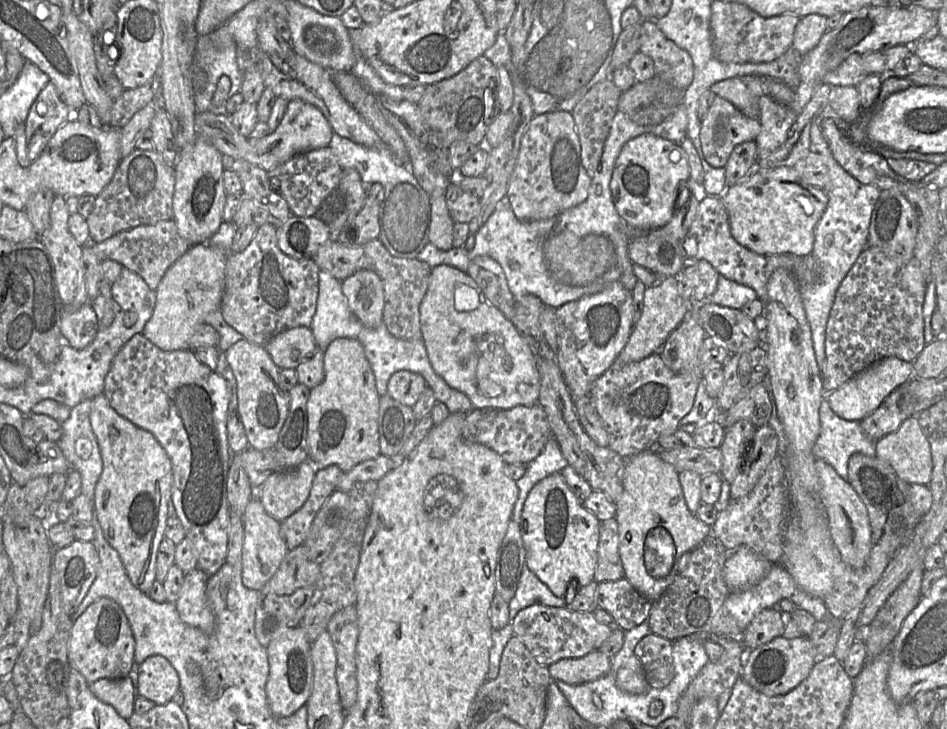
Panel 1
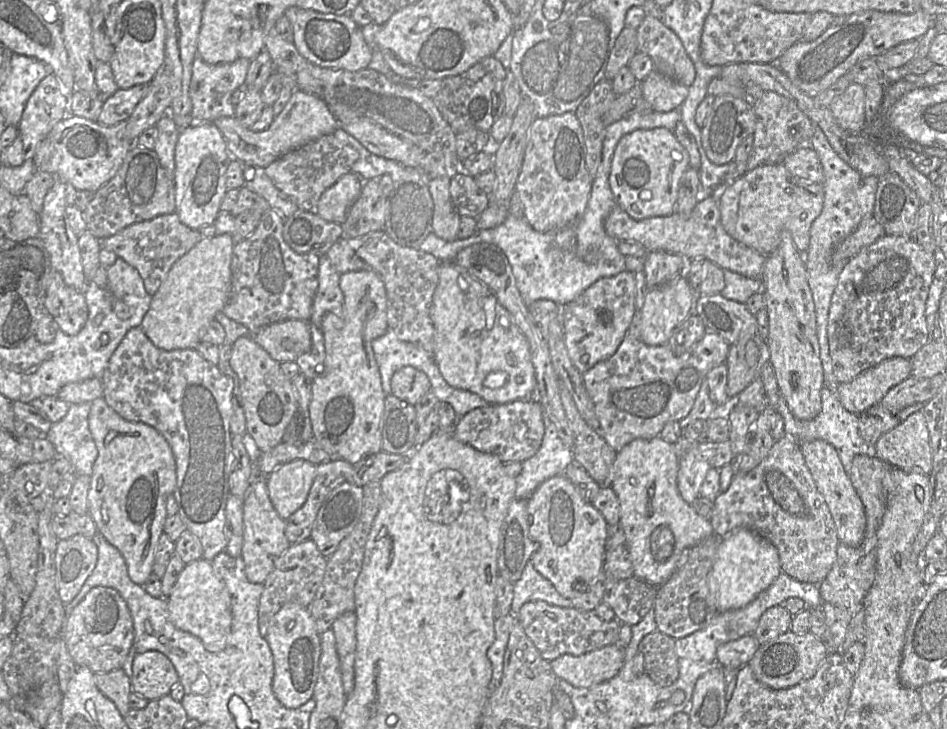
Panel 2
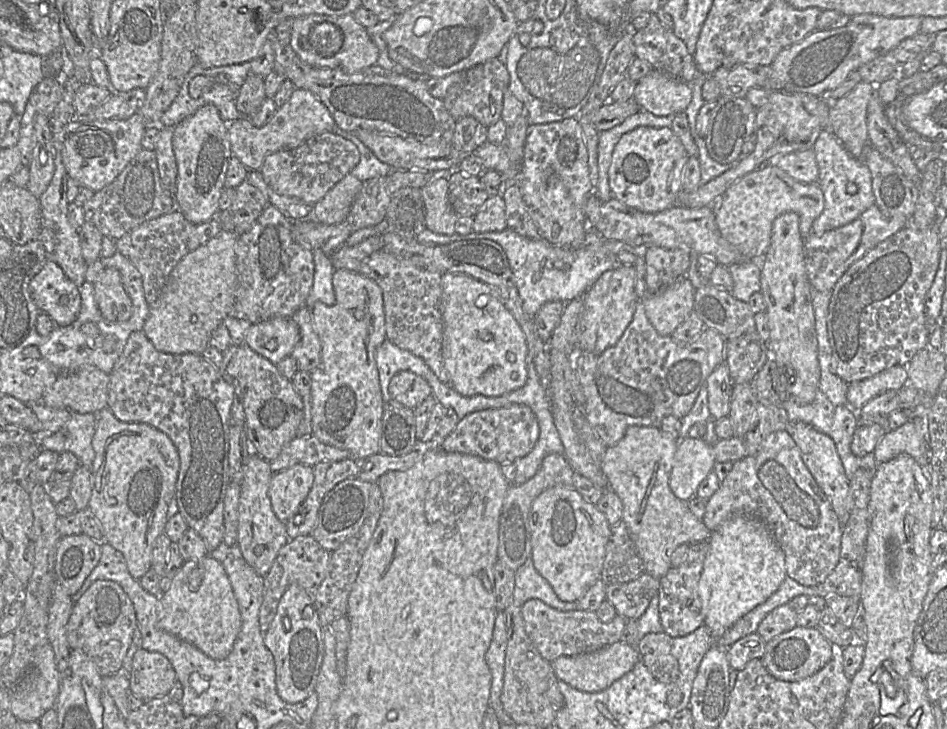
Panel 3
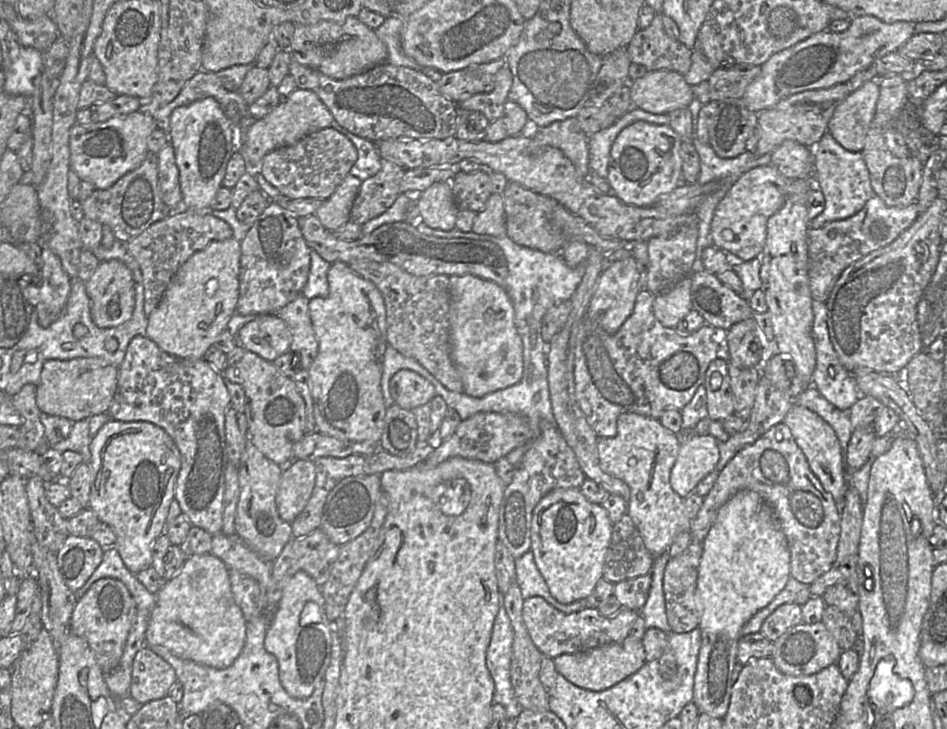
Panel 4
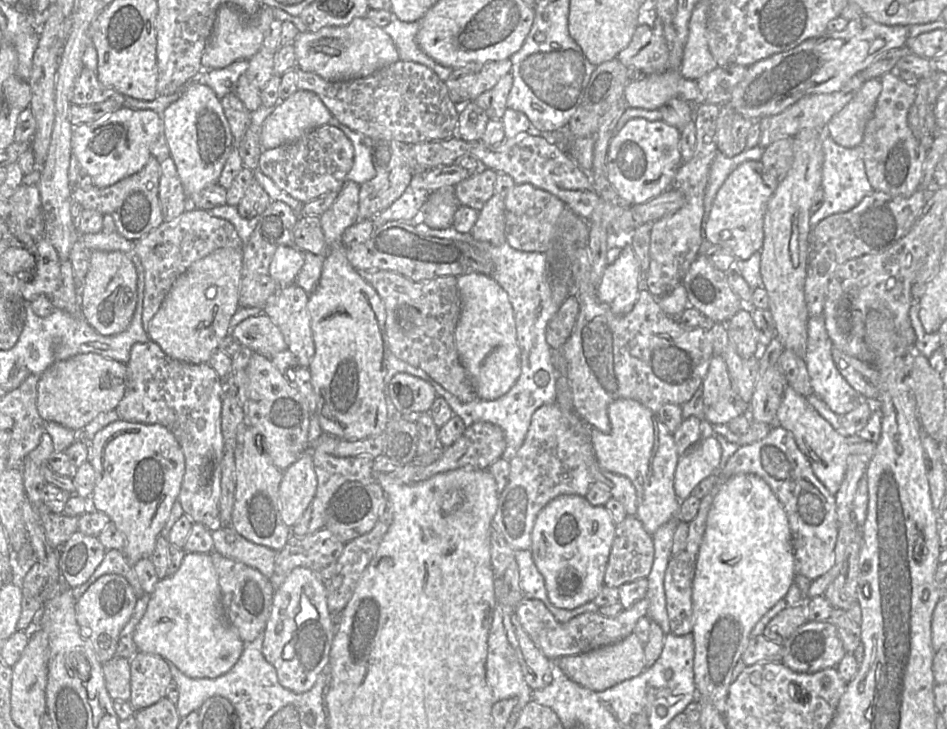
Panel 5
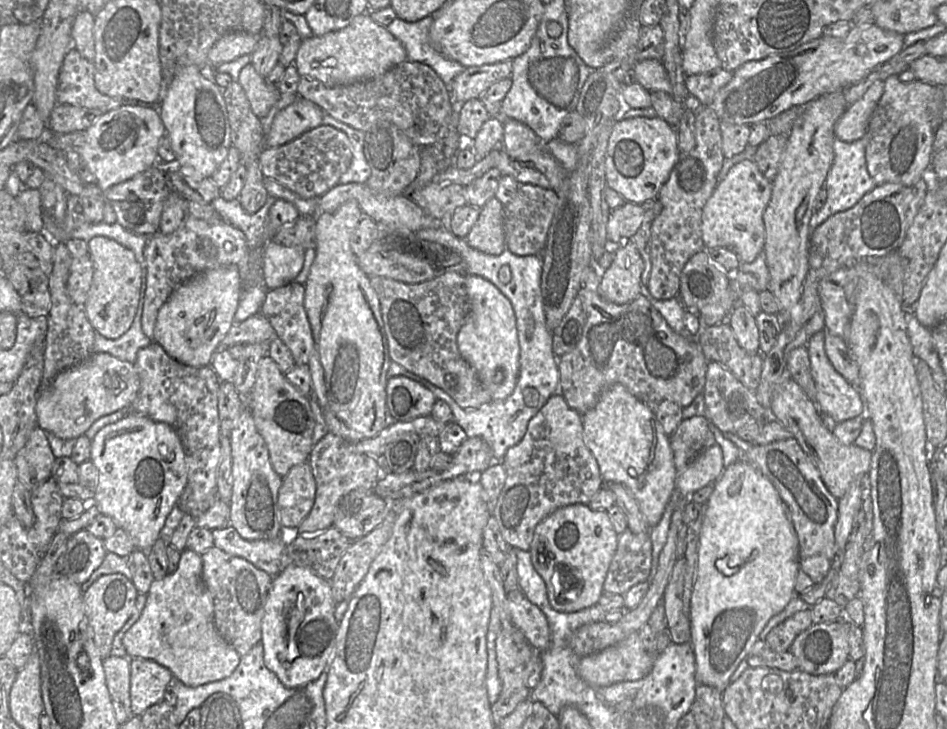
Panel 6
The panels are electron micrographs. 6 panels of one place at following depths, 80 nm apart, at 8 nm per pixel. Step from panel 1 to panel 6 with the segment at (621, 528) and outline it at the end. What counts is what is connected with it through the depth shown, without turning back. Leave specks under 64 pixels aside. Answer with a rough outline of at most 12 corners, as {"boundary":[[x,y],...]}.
{"boundary":[[622,384],[582,415],[604,483],[650,526],[678,470],[656,413]]}

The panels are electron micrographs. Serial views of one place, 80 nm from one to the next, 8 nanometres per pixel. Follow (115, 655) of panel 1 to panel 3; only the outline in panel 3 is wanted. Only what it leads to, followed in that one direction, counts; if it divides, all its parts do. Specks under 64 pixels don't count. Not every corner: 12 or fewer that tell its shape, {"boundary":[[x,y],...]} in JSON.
{"boundary":[[98,580],[74,603],[67,641],[102,677],[121,671],[133,604]]}

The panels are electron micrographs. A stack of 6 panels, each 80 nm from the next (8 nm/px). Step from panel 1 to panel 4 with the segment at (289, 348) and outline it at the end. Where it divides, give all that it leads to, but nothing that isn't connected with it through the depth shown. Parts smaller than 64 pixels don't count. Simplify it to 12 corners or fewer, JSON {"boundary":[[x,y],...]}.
{"boundary":[[258,315],[237,333],[238,344],[270,362],[288,352],[289,327]]}

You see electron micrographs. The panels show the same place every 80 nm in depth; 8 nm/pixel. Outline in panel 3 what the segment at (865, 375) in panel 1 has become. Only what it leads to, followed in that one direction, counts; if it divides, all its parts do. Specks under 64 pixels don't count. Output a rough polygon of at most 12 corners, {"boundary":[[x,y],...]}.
{"boundary":[[895,365],[851,382],[848,406],[858,411],[871,399],[904,386],[906,366]]}

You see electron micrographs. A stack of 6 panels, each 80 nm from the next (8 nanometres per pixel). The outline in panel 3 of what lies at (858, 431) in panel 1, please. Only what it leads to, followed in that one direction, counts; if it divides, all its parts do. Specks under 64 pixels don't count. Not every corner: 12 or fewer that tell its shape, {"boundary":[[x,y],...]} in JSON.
{"boundary":[[818,389],[811,403],[783,399],[789,422],[832,438],[848,481],[875,471],[874,452],[857,457],[851,442],[858,414]]}

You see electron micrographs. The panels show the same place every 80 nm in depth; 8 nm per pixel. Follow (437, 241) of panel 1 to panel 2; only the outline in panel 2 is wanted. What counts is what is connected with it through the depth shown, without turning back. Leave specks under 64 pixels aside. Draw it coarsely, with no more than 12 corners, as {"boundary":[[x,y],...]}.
{"boundary":[[450,178],[427,181],[433,201],[433,233],[457,239],[460,215]]}

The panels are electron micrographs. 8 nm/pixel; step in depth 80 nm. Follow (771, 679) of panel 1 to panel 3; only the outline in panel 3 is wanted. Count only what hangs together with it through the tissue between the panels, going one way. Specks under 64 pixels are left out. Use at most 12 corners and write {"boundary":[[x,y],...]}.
{"boundary":[[796,626],[767,642],[761,658],[794,682],[836,654],[816,627]]}

